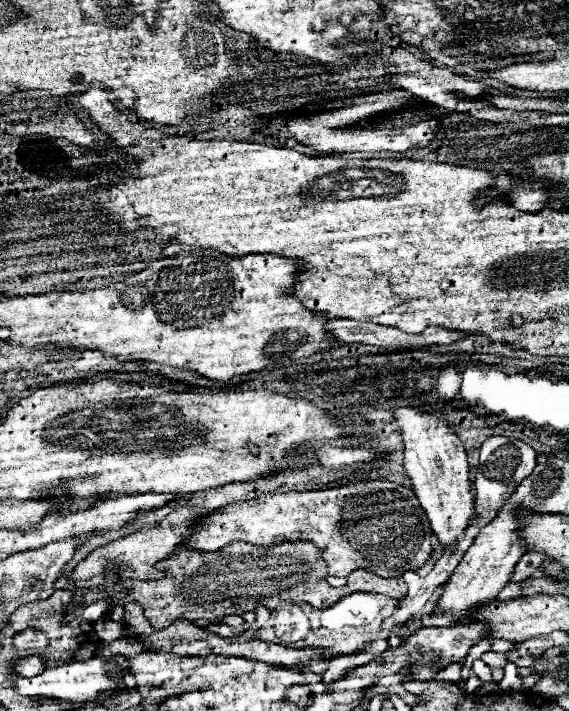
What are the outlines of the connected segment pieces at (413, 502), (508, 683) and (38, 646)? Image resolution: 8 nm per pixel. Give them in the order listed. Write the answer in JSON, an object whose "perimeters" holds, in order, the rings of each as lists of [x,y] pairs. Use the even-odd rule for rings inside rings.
{"perimeters":[[[[365,479],[327,489],[269,493],[225,505],[213,511],[181,547],[217,551],[229,541],[247,541],[261,547],[281,541],[313,541],[329,563],[329,575],[333,577],[349,575],[353,569],[369,569],[391,579],[425,565],[431,557],[429,539],[431,529],[413,489],[393,481]]],[[[507,663],[504,668],[504,676],[500,681],[502,691],[517,692],[521,690],[524,678],[519,678],[515,663]]],[[[27,627],[25,631],[13,637],[15,651],[43,651],[47,647],[49,647],[49,639],[45,637],[45,633],[39,633],[37,629],[31,629],[31,627]]]]}

